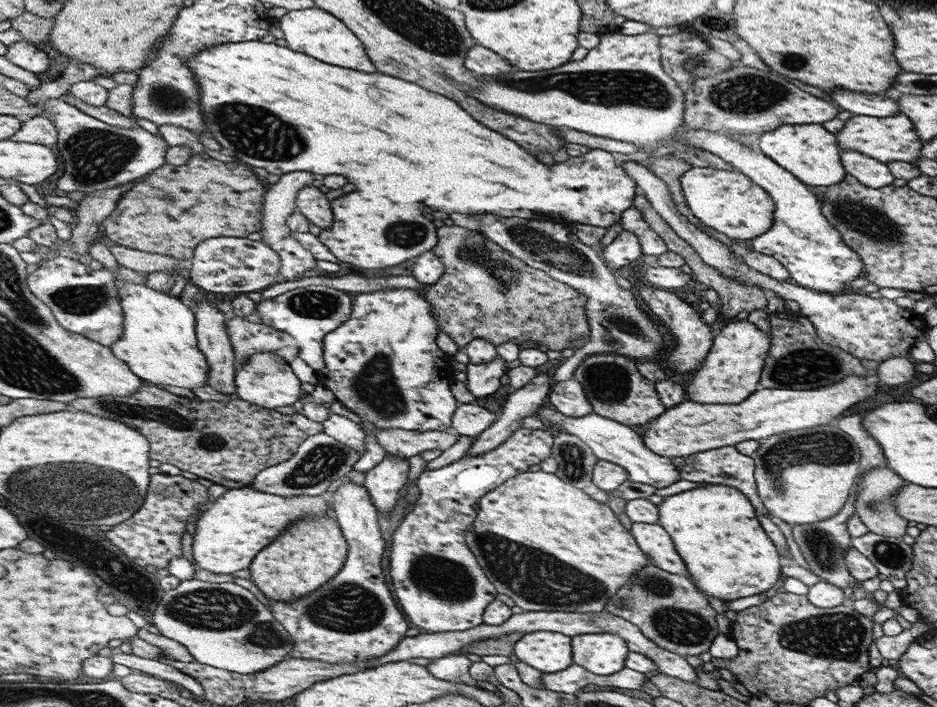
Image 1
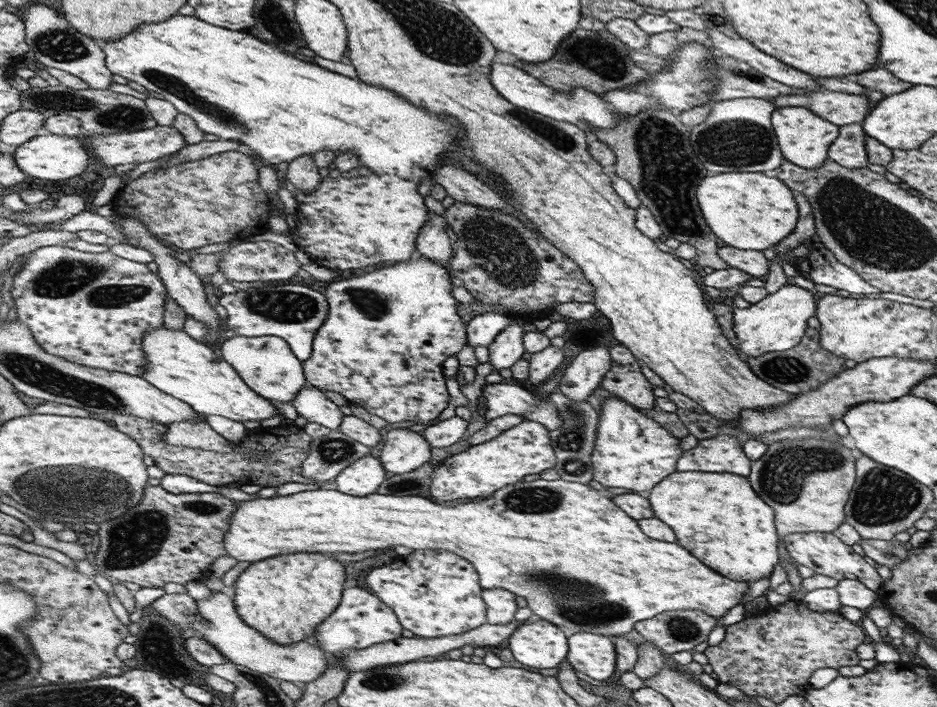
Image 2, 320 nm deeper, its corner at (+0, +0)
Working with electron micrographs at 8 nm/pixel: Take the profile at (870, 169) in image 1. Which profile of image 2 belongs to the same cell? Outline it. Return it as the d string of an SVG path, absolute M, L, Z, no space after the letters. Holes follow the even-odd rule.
M861 124L840 127L839 138L831 144L831 159L848 169L868 168L870 162L864 142L865 136Z

